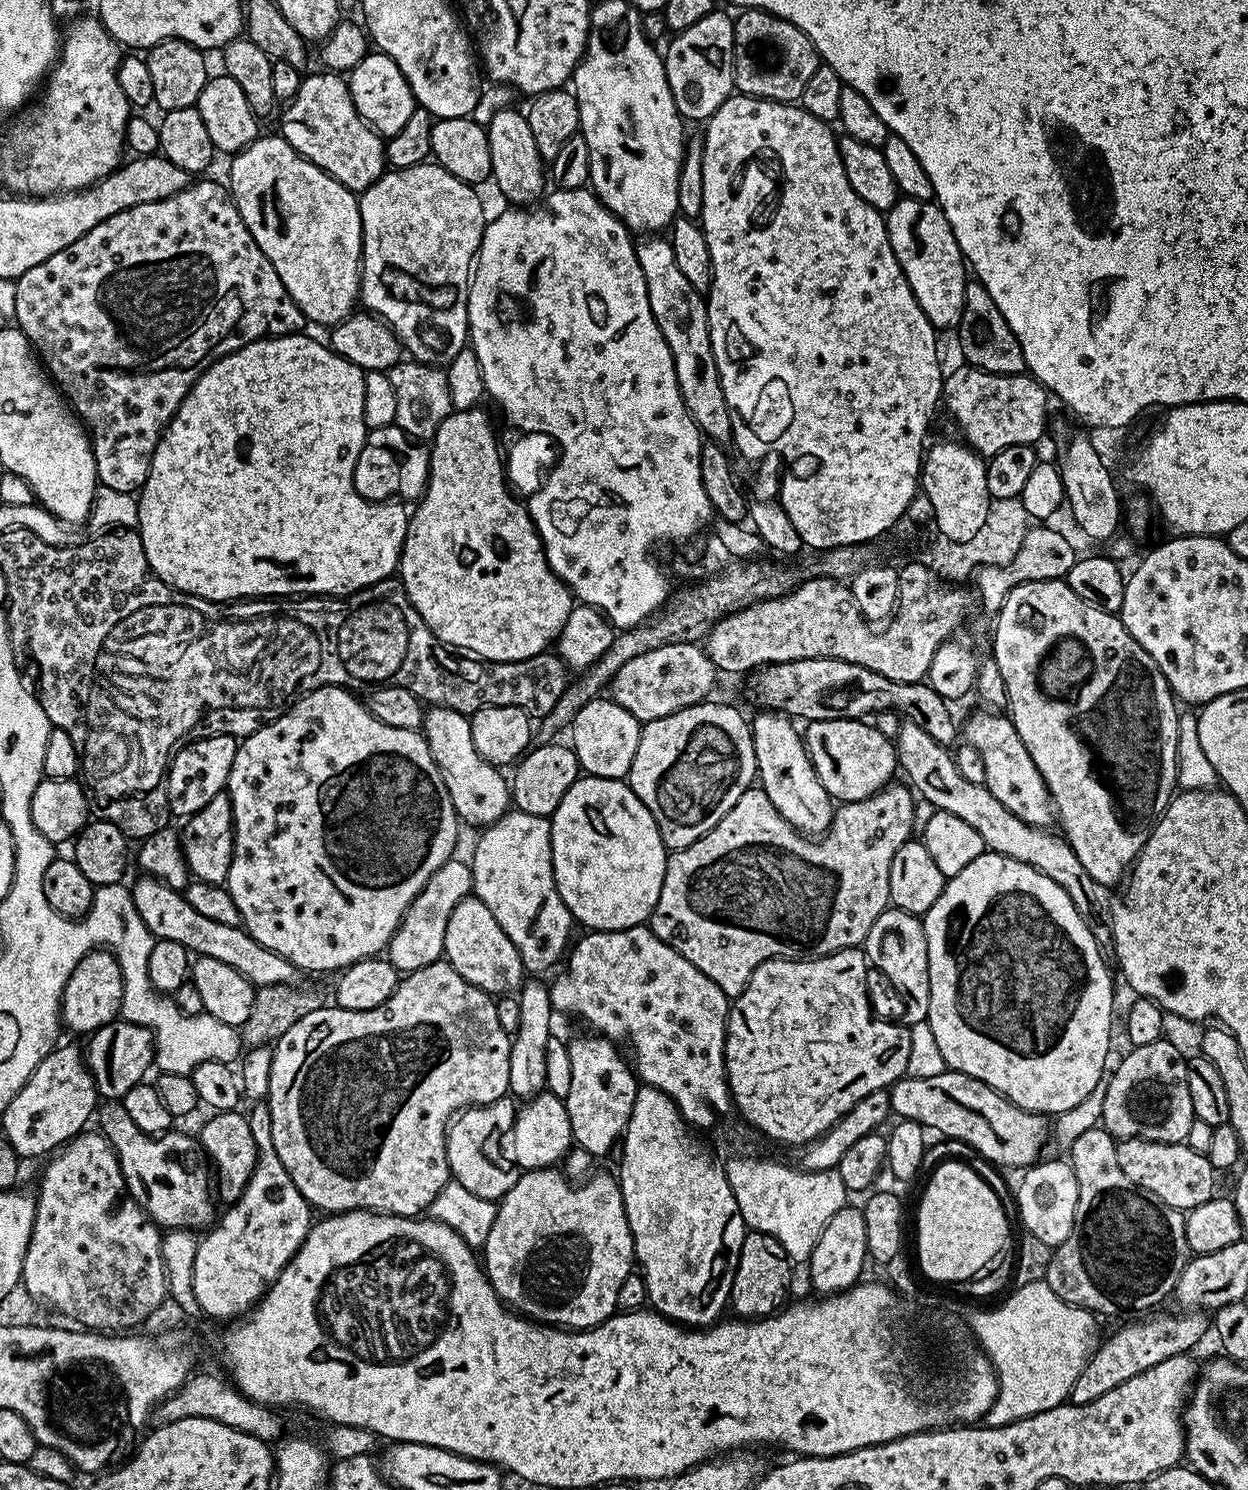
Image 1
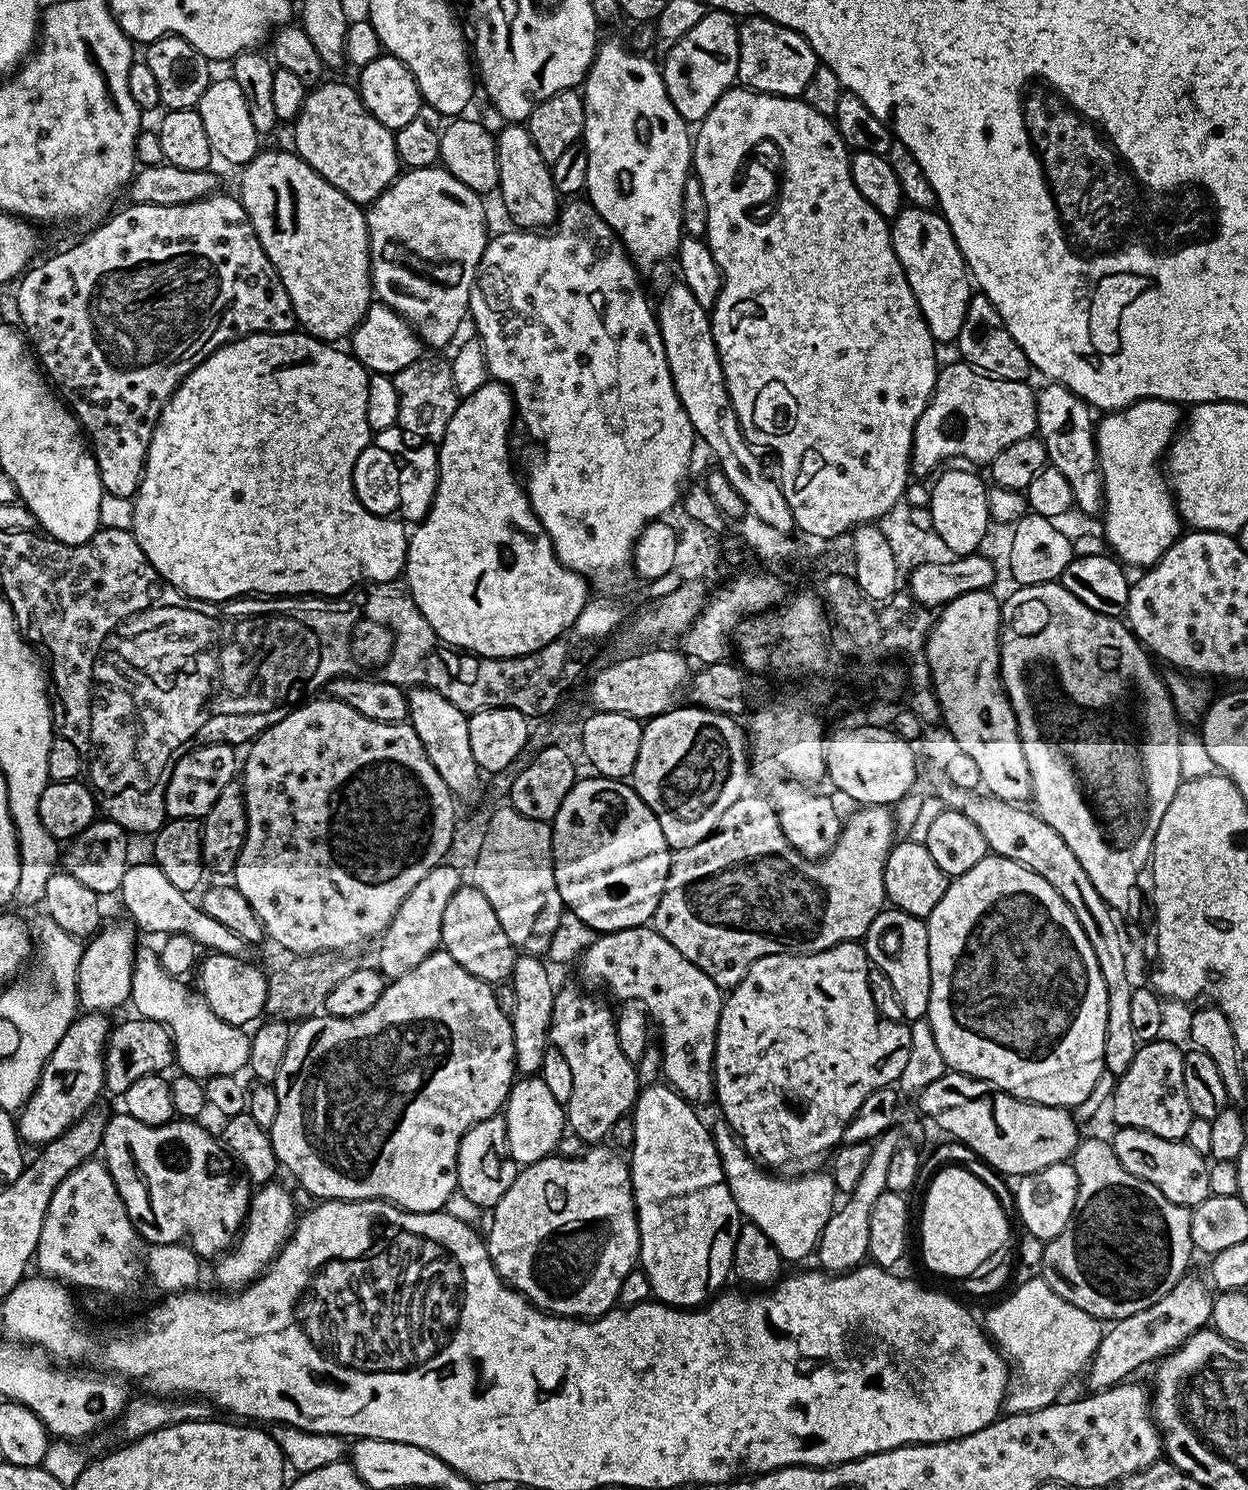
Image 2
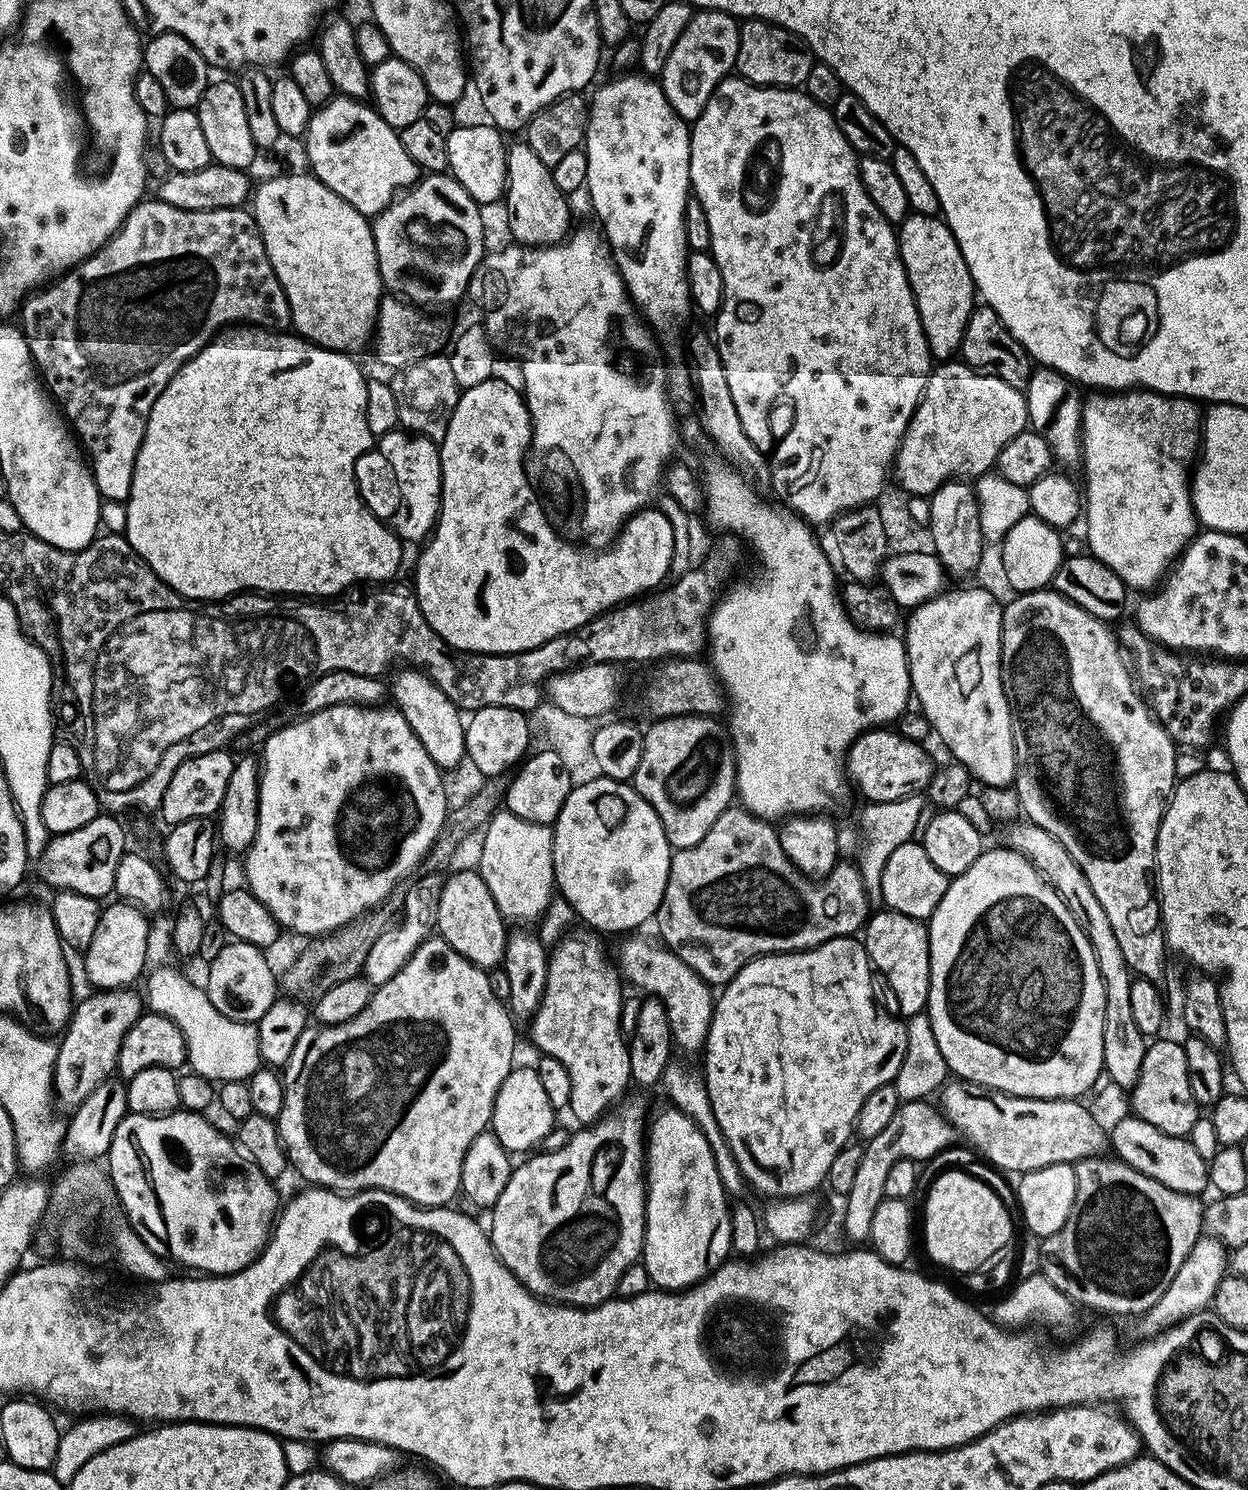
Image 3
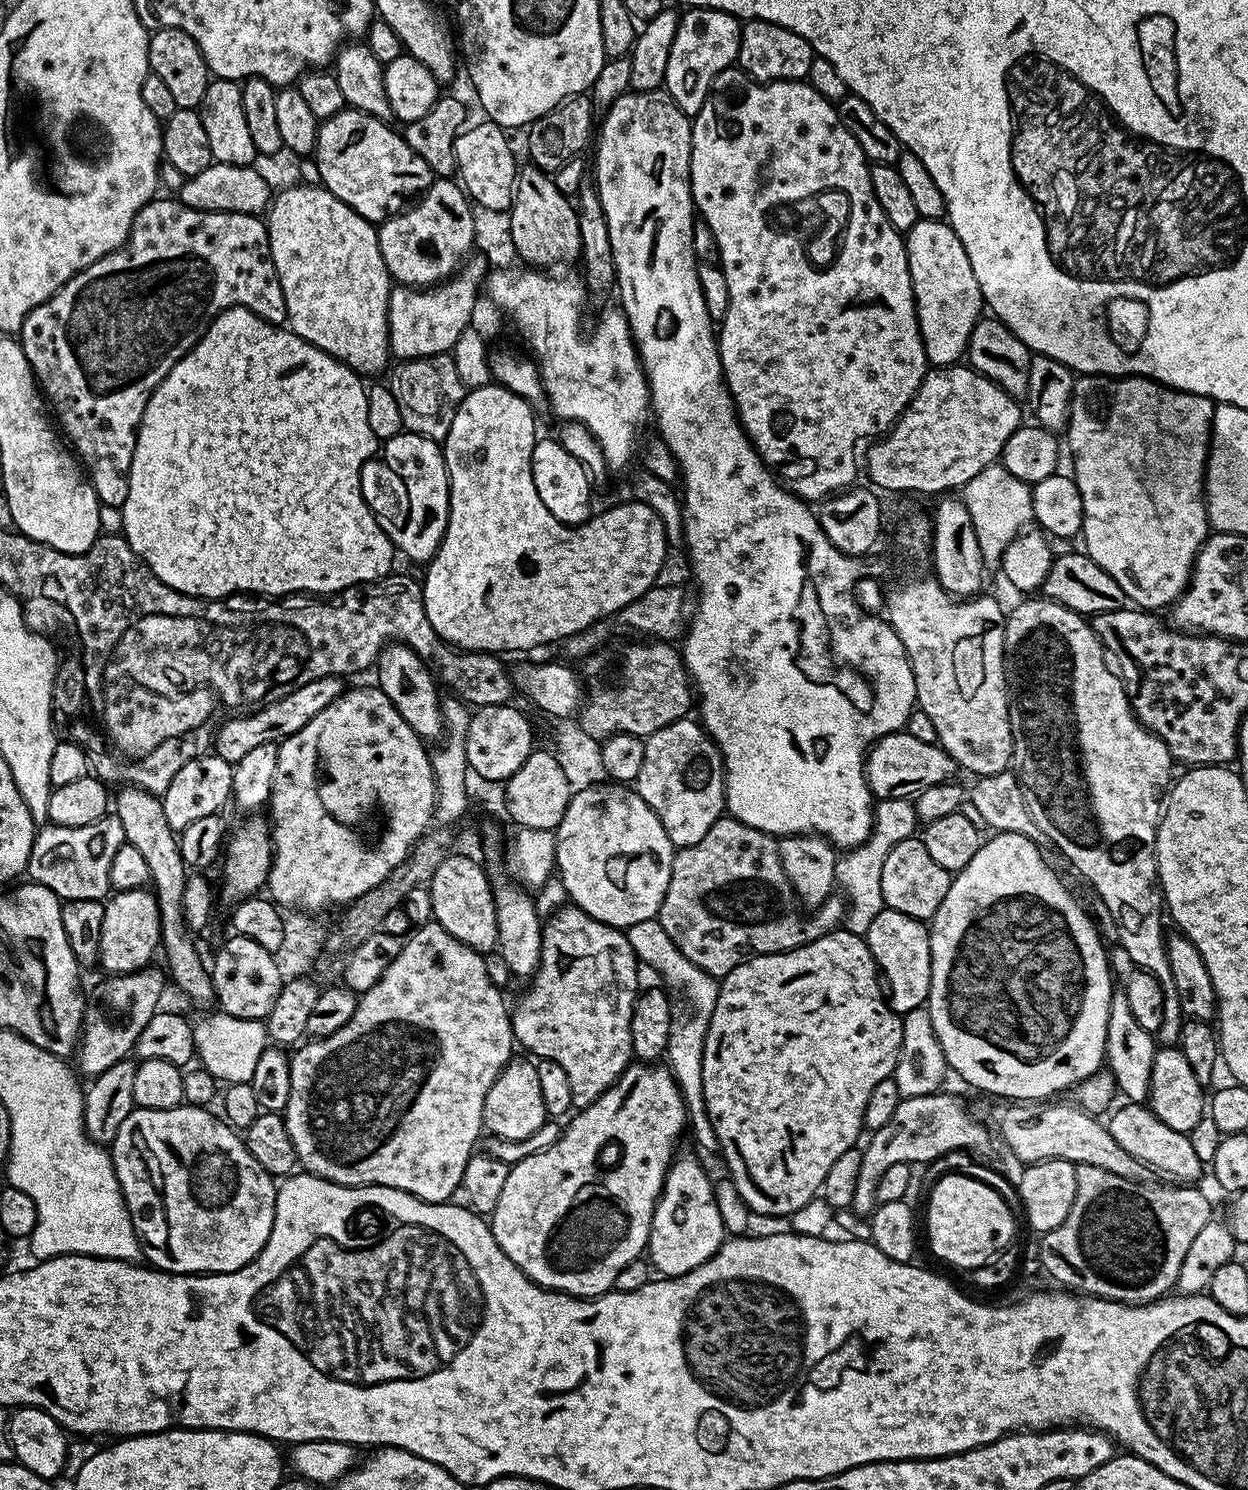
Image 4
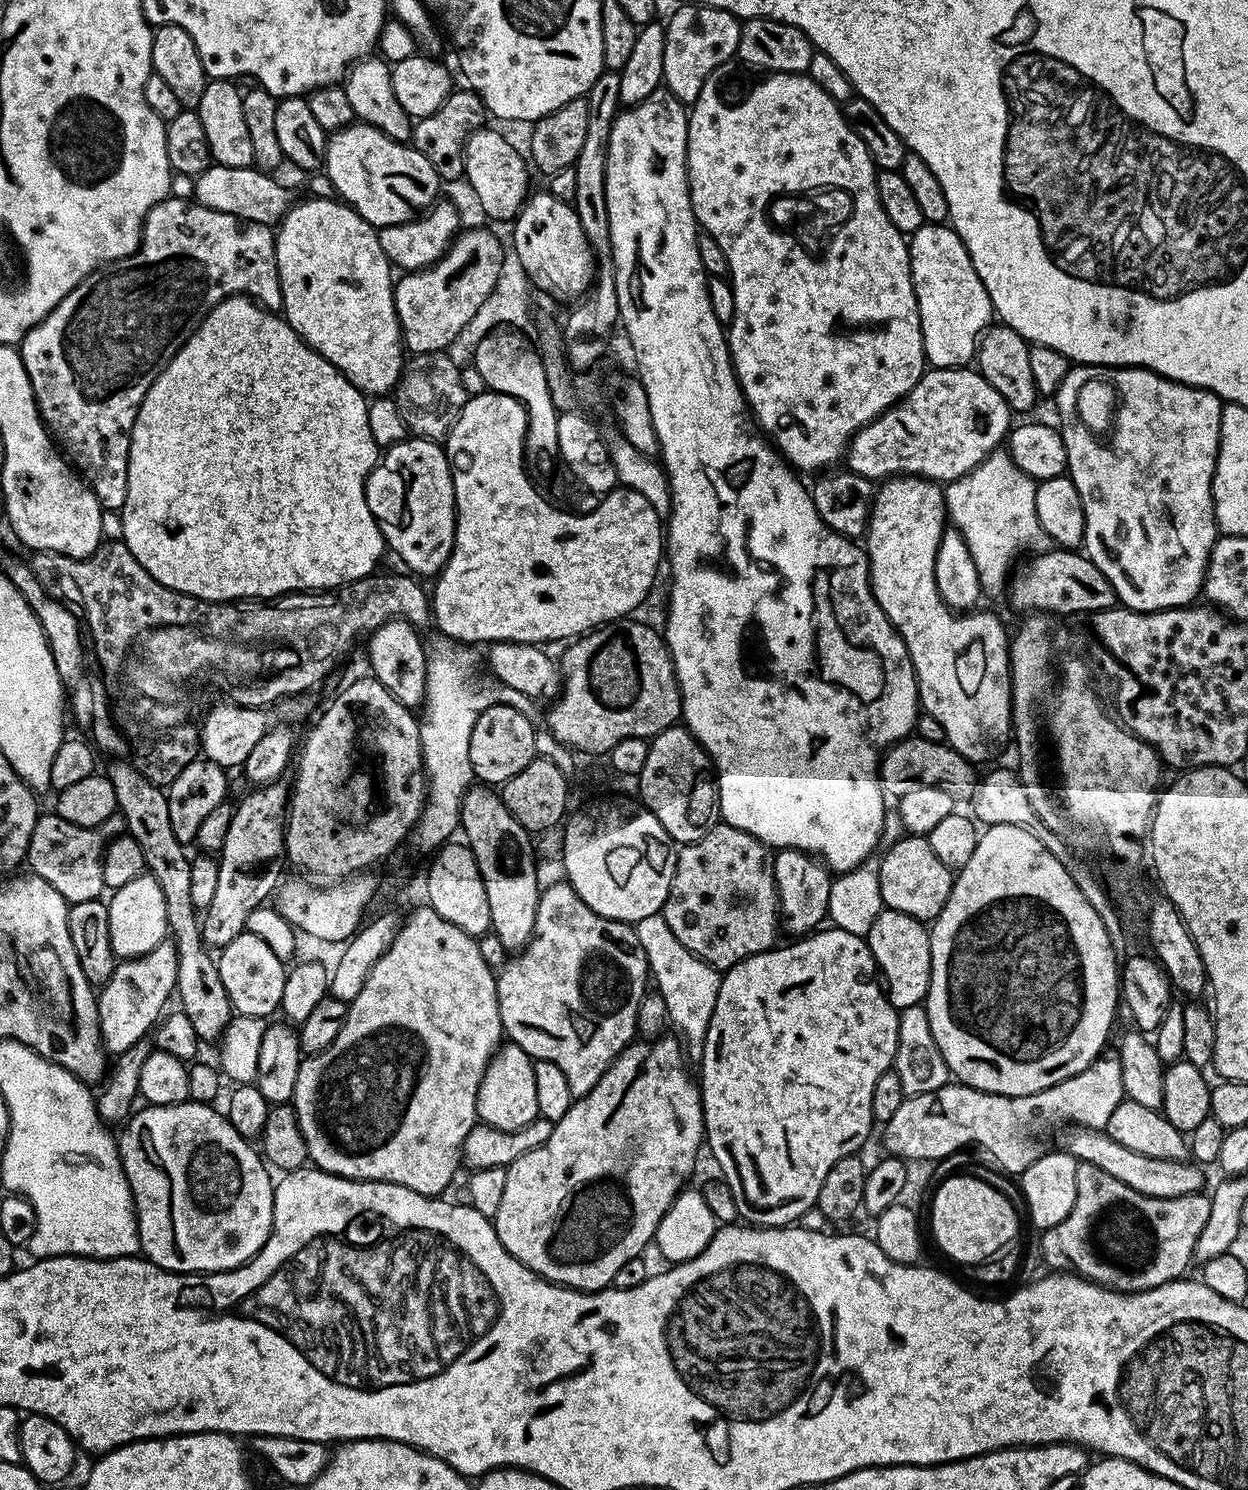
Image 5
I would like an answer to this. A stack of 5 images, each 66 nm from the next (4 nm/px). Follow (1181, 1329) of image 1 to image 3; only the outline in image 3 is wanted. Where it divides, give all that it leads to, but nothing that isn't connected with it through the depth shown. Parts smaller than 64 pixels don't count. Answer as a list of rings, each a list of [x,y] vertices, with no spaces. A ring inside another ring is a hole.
[[[1201,1234],[1194,1242],[1194,1246],[1190,1246],[1190,1254],[1186,1254],[1178,1274],[1174,1274],[1174,1278],[1170,1281],[1170,1286],[1166,1286],[1166,1294],[1162,1294],[1162,1298],[1158,1298],[1158,1302],[1154,1302],[1150,1310],[1135,1317],[1137,1337],[1158,1336],[1167,1328],[1173,1328],[1178,1321],[1186,1319],[1187,1316],[1205,1311],[1212,1303],[1214,1290],[1218,1290],[1218,1282],[1222,1282],[1229,1269],[1229,1255],[1229,1249],[1225,1248],[1222,1242],[1218,1242],[1212,1236]]]

